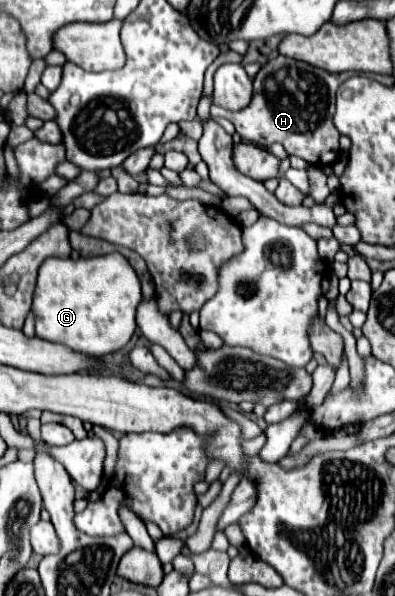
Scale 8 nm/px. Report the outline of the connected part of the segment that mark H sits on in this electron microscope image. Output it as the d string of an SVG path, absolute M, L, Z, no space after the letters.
M279 55L263 65L253 79L253 101L247 109L233 113L213 105L211 117L229 119L247 143L257 147L281 143L289 155L297 155L311 165L331 165L339 155L339 131L333 125L337 87L337 75Z

